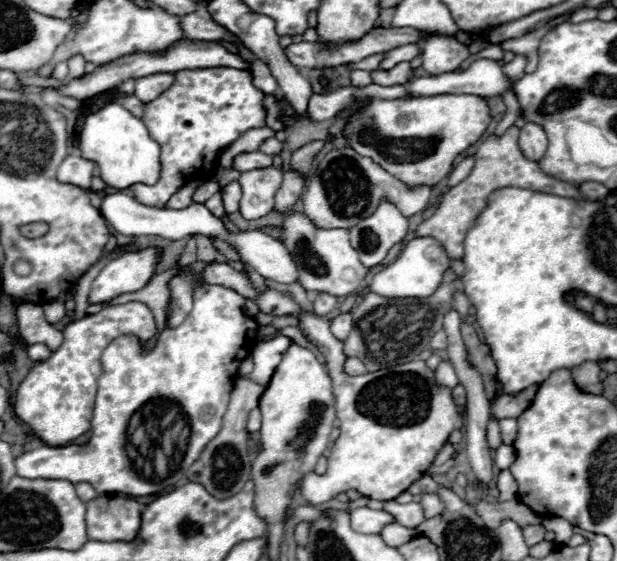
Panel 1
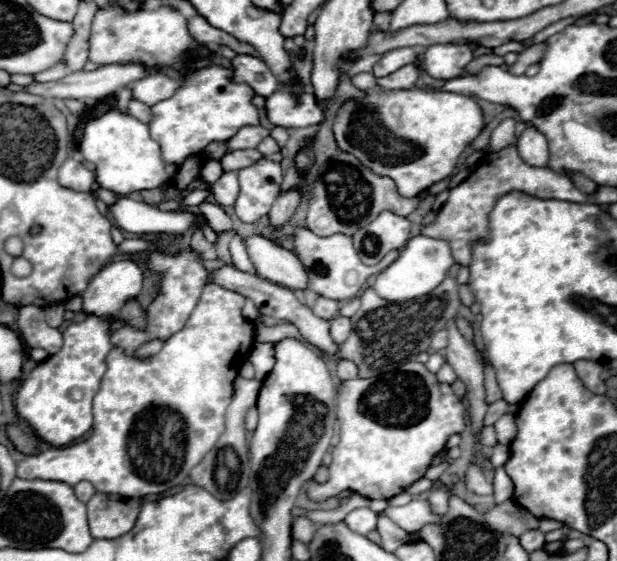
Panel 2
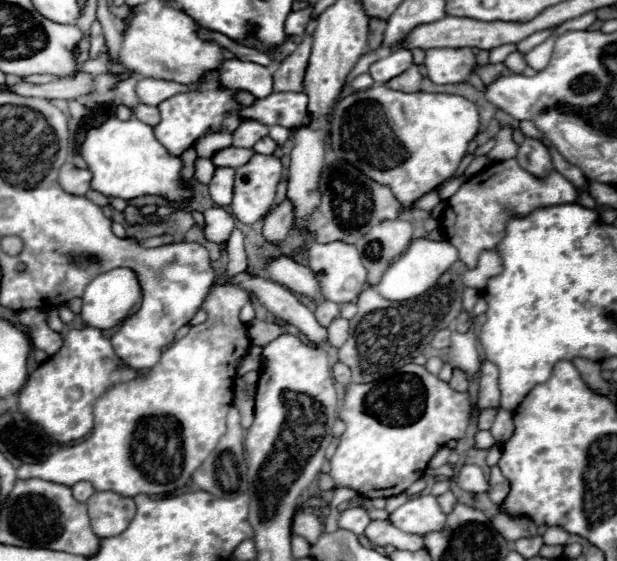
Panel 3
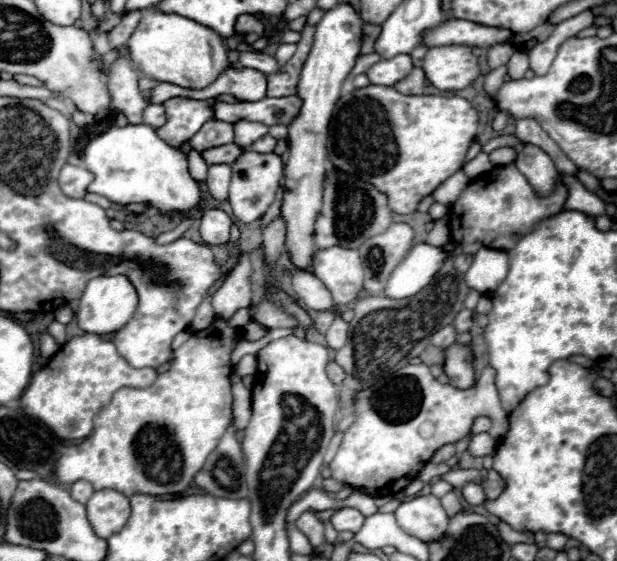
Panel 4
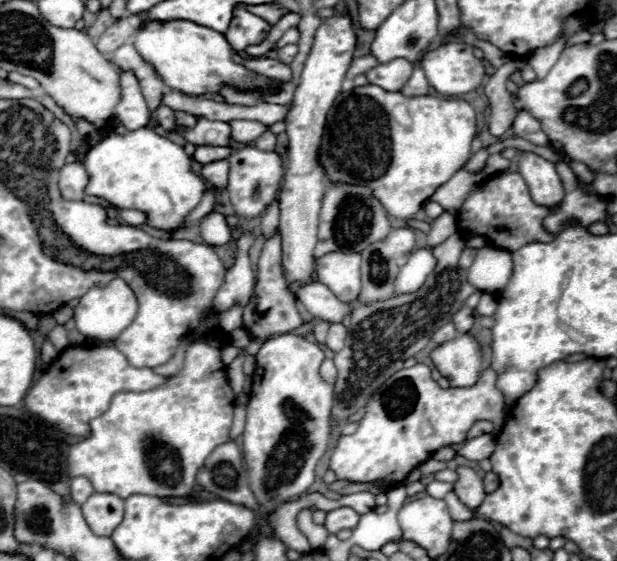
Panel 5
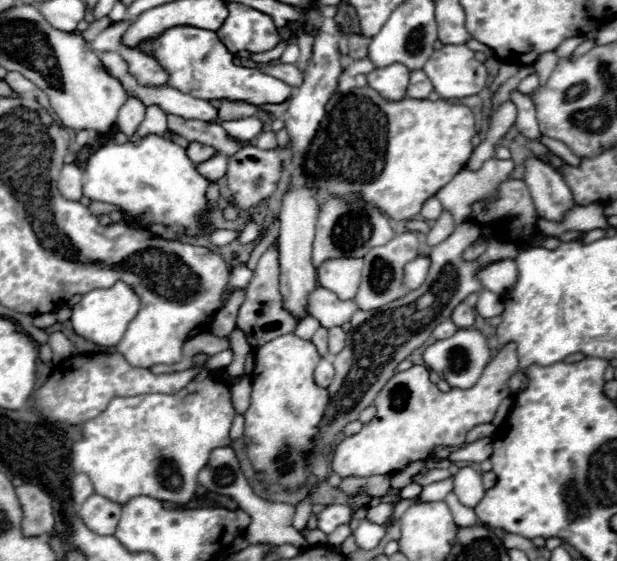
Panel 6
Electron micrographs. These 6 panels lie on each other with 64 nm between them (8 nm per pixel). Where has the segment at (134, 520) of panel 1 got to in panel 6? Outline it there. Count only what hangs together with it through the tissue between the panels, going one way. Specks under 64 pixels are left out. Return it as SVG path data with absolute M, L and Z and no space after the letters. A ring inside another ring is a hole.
M92 494L78 510L78 516L84 520L84 524L96 534L114 534L120 514L122 506L100 494Z

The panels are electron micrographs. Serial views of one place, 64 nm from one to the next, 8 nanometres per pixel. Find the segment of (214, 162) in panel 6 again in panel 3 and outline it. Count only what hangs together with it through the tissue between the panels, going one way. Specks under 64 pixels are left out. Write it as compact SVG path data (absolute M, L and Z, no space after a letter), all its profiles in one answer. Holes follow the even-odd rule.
M218 168L210 182L210 196L218 206L228 206L232 202L234 188L234 168Z

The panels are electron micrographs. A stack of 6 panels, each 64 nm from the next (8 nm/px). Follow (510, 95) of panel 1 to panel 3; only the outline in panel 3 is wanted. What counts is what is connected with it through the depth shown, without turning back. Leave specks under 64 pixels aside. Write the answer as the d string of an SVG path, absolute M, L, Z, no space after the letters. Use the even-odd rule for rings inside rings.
M502 126L502 128L498 130L498 134L494 136L496 144L494 144L494 148L488 152L488 158L492 158L492 162L508 160L508 158L512 158L512 156L518 152L518 144L512 140L512 132L514 132L512 126Z

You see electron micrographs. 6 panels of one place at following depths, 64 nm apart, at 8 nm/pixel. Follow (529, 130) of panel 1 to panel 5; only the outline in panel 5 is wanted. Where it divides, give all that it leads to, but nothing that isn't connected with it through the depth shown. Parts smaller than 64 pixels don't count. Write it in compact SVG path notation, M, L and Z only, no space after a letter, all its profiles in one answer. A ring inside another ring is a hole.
M522 152L518 160L518 172L526 180L532 200L544 206L558 206L564 198L564 186L556 172L556 166L534 152Z

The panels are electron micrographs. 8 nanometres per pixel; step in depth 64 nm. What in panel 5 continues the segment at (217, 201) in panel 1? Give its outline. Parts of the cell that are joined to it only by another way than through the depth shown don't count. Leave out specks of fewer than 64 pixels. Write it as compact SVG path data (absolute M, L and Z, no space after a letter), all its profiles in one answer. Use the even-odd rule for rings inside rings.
M214 210L202 220L200 234L202 234L204 242L210 246L222 246L232 240L232 232L228 228L226 216L220 212L214 212Z

